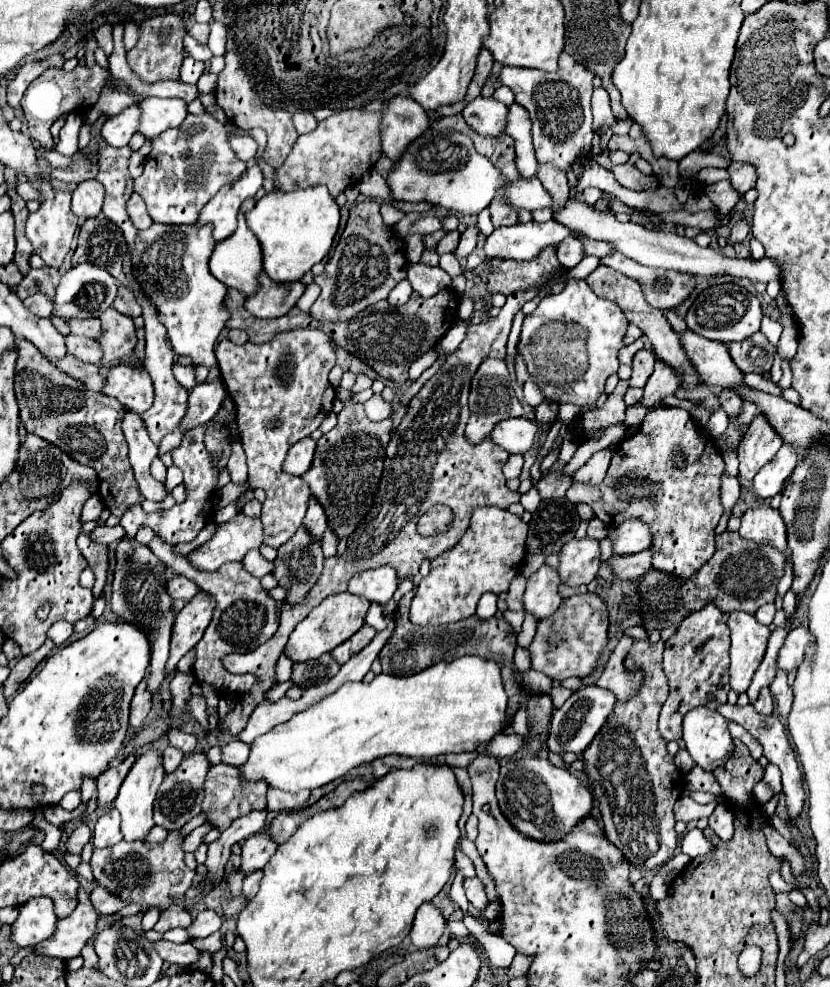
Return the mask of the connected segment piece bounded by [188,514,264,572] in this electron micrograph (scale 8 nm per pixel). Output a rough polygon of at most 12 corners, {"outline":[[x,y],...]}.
{"outline":[[236,514],[188,554],[214,572],[260,548],[260,518]]}

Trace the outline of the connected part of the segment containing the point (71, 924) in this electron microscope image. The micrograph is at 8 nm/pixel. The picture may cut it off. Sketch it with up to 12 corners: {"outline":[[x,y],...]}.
{"outline":[[80,886],[76,910],[58,920],[40,954],[70,960],[94,938],[98,914]]}

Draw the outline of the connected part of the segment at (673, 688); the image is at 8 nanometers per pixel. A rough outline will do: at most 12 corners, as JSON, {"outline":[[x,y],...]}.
{"outline":[[714,602],[666,640],[670,696],[658,730],[682,736],[696,706],[730,690],[730,630]]}

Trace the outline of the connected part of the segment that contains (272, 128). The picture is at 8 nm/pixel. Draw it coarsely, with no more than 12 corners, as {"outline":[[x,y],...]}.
{"outline":[[236,54],[216,86],[218,106],[242,130],[262,128],[264,160],[278,168],[298,132],[288,110],[256,96]]}

